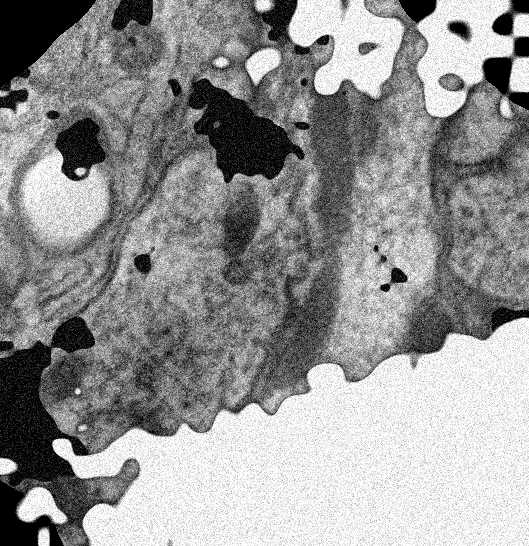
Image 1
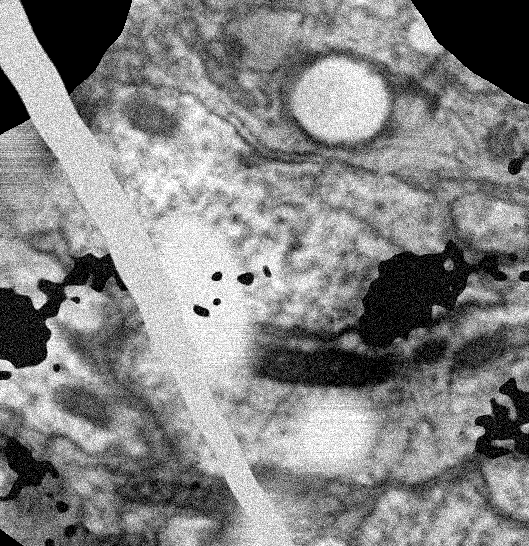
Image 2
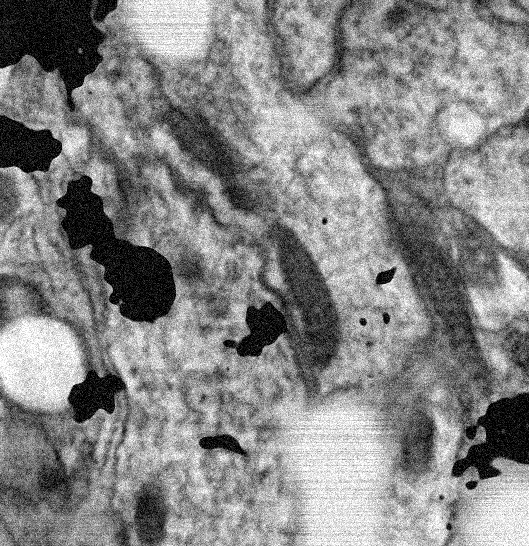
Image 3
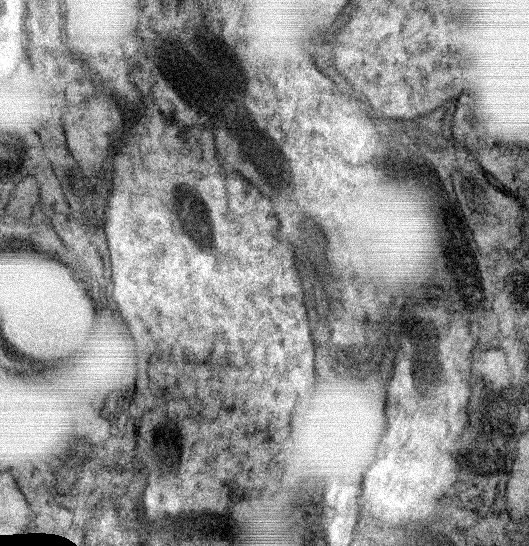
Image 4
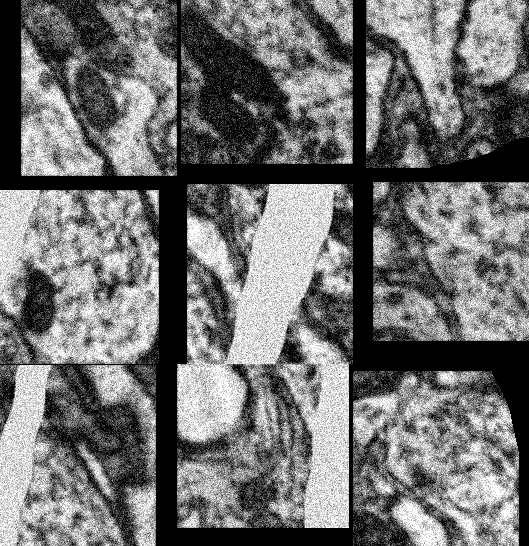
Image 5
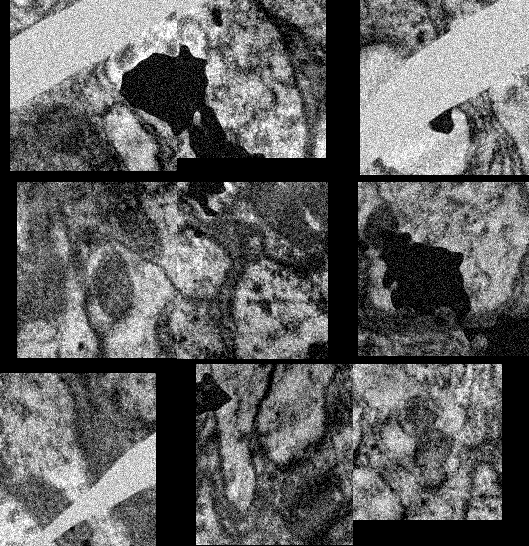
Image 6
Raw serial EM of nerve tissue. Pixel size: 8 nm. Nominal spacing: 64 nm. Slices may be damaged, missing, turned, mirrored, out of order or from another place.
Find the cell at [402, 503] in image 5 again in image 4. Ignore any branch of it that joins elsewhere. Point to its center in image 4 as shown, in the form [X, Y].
[495, 218]

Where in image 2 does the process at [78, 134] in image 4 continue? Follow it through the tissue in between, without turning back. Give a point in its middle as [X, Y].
[480, 223]

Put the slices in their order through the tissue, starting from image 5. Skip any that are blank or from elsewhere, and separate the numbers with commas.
5, 6, 4, 1, 3, 2

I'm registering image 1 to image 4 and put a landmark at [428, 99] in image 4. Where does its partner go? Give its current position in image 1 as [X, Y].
[496, 284]

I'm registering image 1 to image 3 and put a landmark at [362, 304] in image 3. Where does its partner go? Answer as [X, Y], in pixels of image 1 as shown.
[348, 364]

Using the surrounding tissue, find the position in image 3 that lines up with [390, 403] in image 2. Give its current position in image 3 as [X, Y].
[302, 209]

